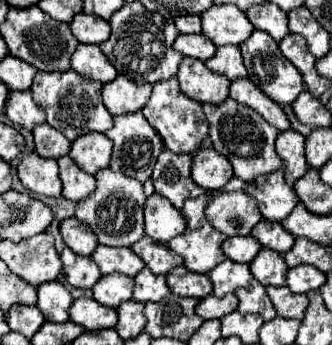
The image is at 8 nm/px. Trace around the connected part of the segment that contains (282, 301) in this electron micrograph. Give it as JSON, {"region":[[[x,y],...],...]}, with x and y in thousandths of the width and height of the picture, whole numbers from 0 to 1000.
{"region":[[[804,829],[804,852],[846,922],[913,922],[919,893],[931,887],[931,864],[913,852],[877,852],[864,829]]]}

